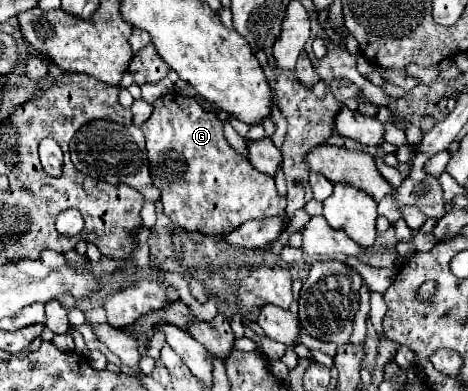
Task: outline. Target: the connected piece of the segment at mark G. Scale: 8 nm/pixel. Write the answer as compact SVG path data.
M167 94L155 100L153 114L141 126L147 138L147 156L153 184L161 190L161 204L165 214L173 220L173 224L185 230L197 230L203 234L223 234L229 232L251 218L267 218L279 216L285 212L285 196L281 196L275 188L275 180L269 174L261 174L255 170L247 158L235 152L225 136L223 122L215 112L203 110L195 98L187 98L181 94Z

